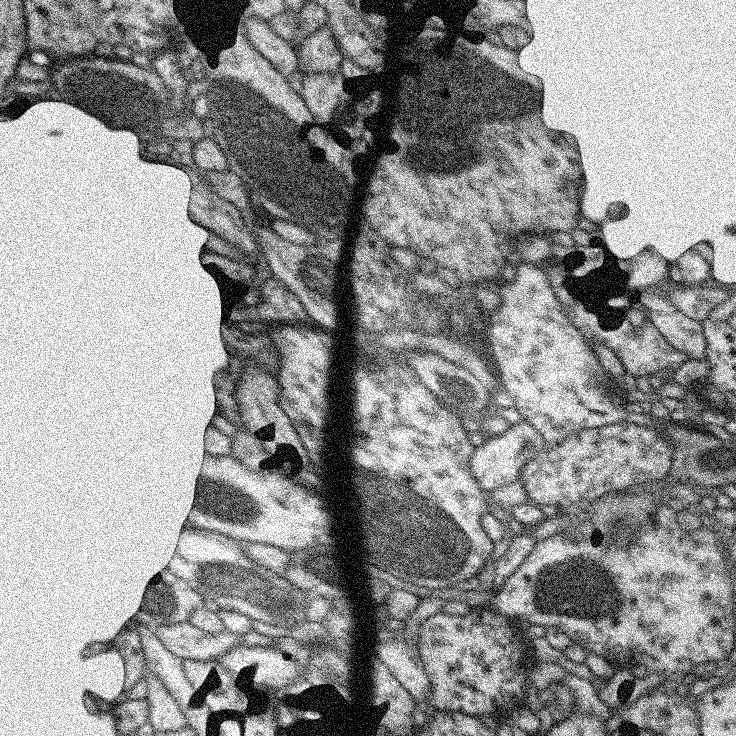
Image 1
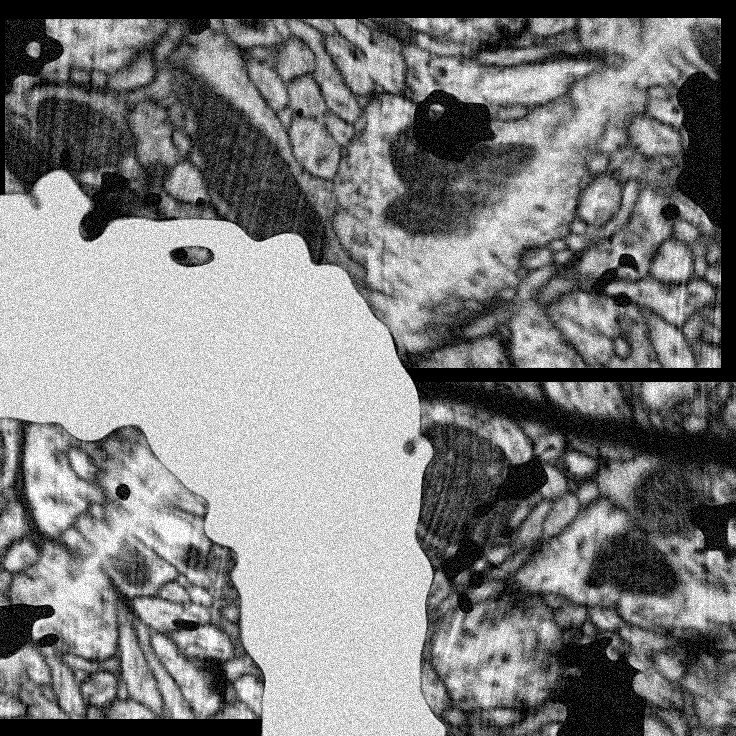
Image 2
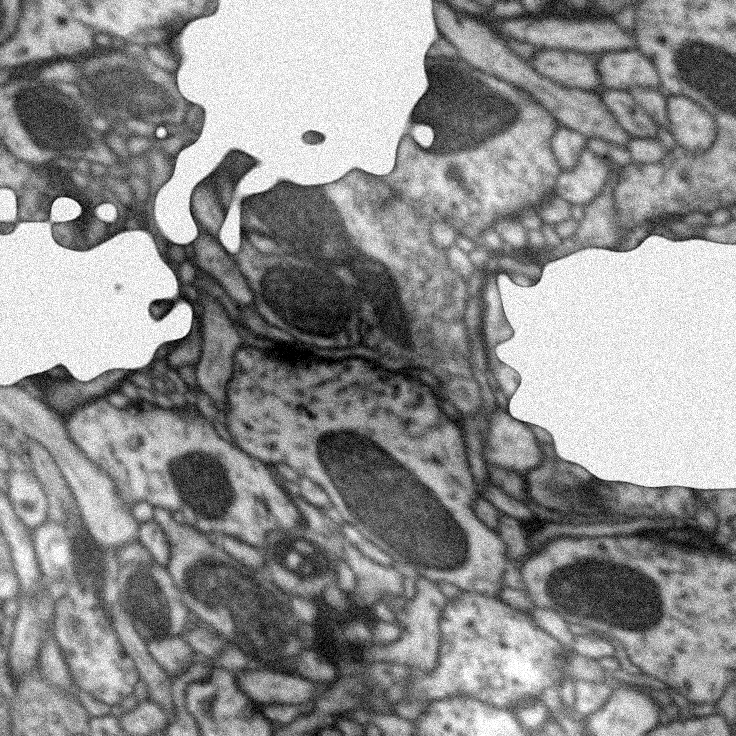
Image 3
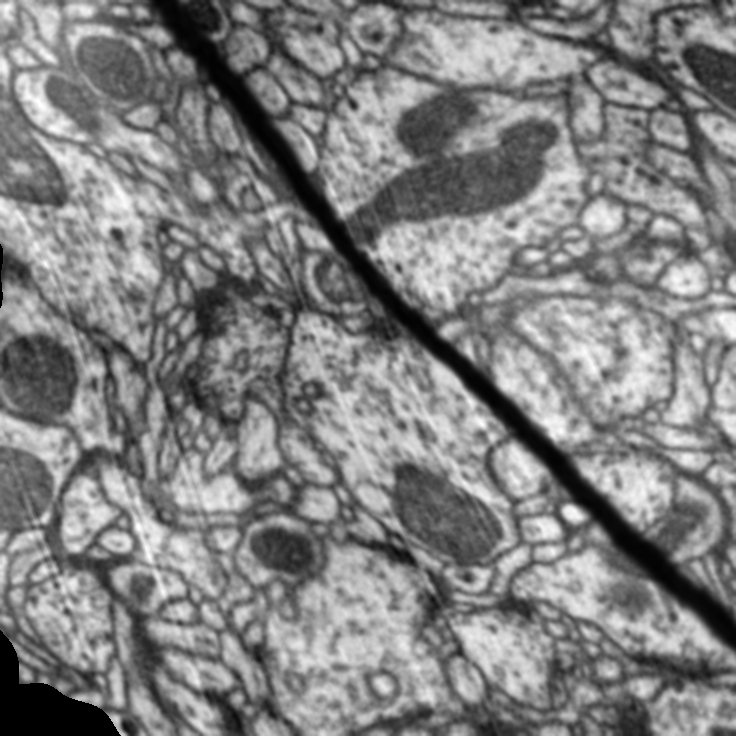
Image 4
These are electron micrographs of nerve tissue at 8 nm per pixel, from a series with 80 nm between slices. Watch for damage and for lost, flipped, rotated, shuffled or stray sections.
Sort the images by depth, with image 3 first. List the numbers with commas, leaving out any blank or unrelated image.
3, 1, 2, 4

